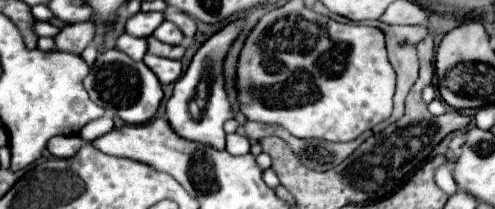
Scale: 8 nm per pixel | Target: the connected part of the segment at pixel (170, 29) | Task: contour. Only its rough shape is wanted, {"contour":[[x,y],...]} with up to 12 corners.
{"contour":[[164,21],[152,35],[178,45],[184,39],[174,23]]}

